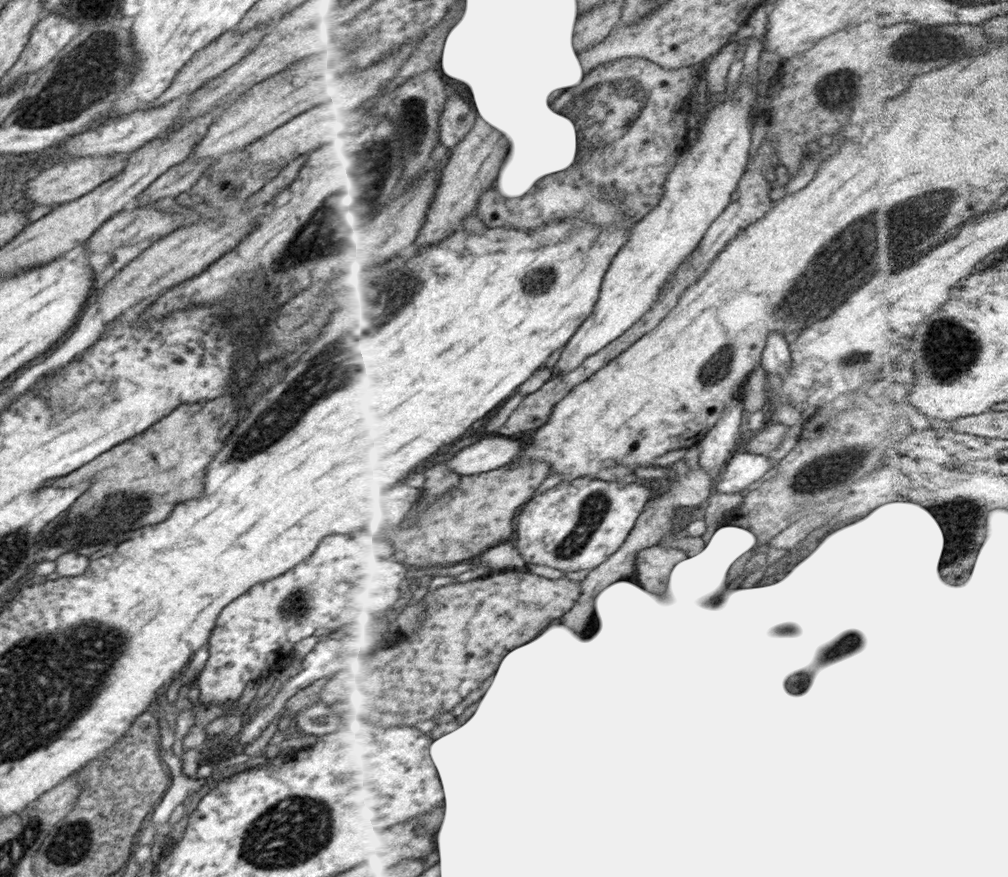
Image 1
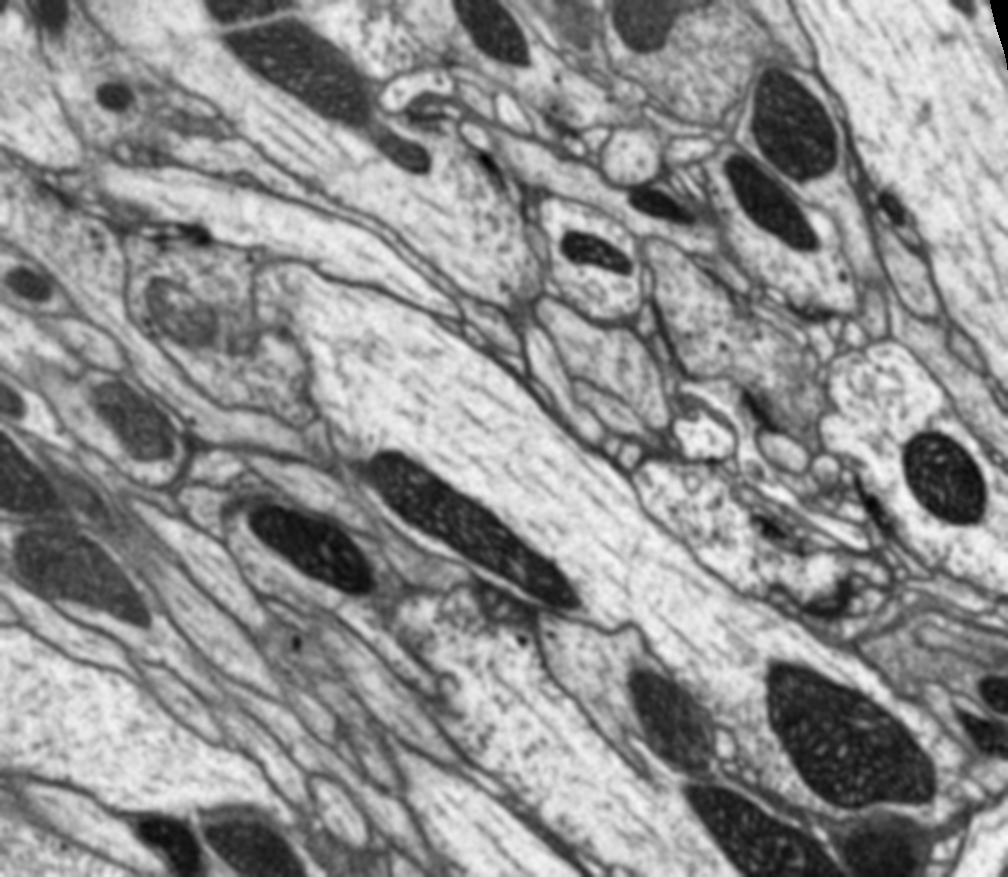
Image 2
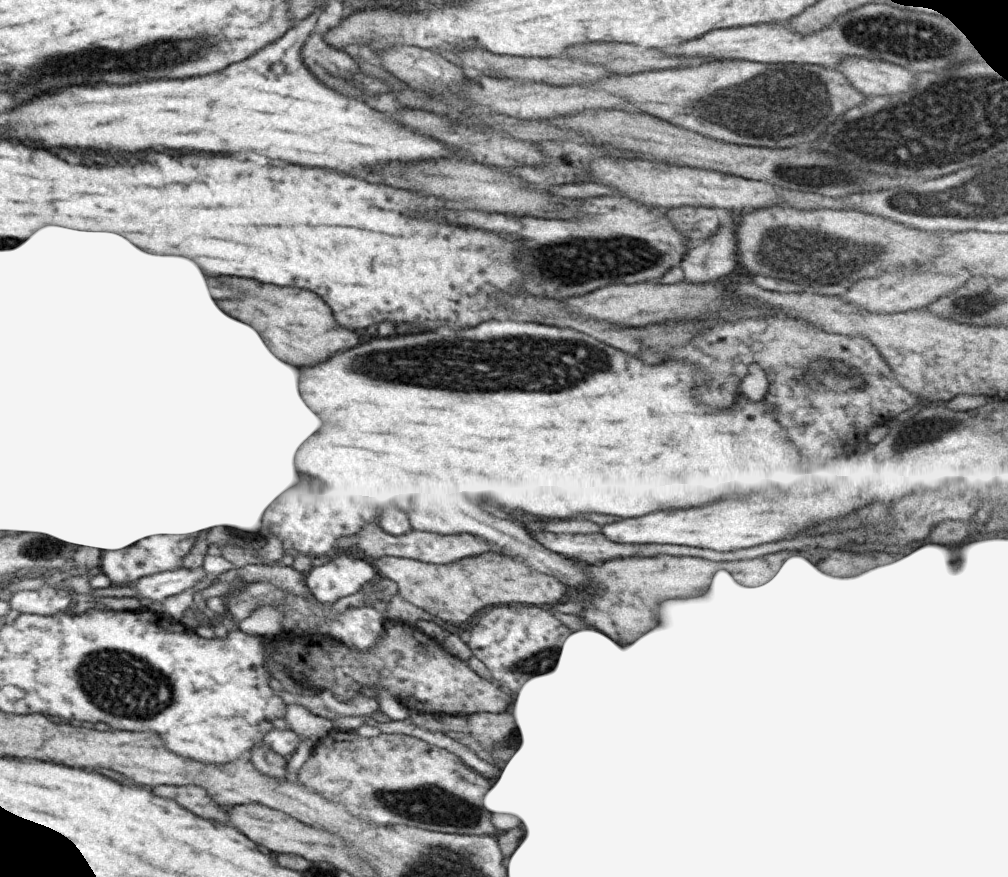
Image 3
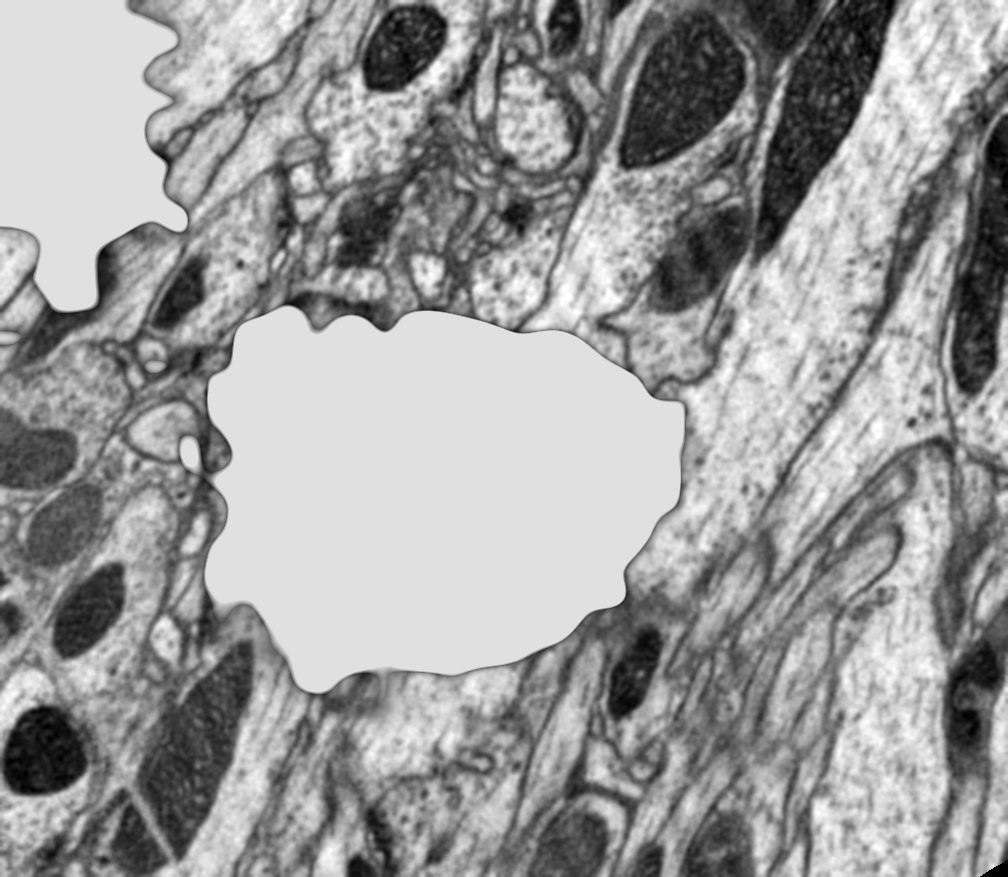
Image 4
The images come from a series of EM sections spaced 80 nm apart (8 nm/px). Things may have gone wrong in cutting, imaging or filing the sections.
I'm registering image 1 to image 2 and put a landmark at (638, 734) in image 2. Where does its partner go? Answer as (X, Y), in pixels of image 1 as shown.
(106, 480)

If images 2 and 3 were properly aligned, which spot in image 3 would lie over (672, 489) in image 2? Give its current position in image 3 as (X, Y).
(336, 513)

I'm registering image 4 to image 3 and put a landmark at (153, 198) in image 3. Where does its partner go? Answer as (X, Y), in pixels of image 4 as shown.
(847, 253)

